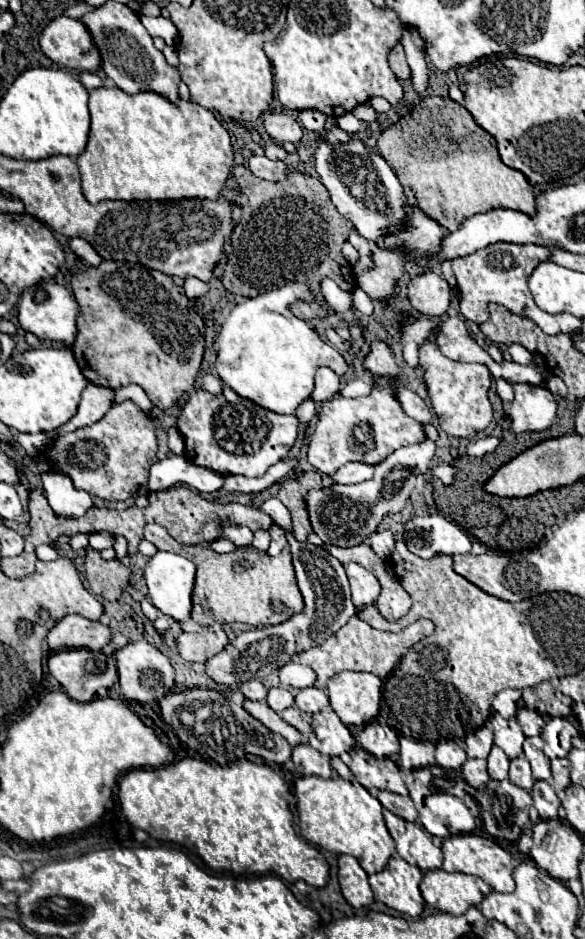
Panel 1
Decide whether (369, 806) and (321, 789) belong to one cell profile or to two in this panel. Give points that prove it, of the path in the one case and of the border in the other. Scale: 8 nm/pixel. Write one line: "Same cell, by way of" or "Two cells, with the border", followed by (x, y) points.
Same cell, by way of (369, 813), (351, 795)

